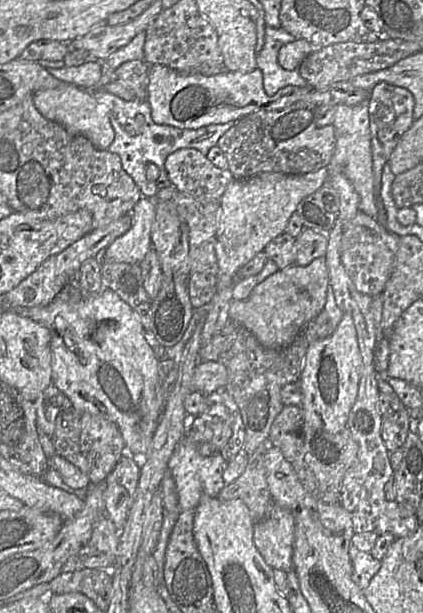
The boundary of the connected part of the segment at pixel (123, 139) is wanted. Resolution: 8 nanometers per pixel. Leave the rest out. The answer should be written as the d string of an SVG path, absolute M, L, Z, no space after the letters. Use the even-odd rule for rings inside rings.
M104 65L100 82L93 94L97 103L108 112L115 132L114 140L108 150L120 157L123 169L132 177L144 197L153 199L159 189L163 187L159 182L148 181L146 170L150 163L158 166L158 168L164 168L167 156L181 148L194 148L206 155L210 148L216 146L222 135L236 122L210 124L197 129L181 129L171 125L157 124L152 120L151 107L146 99L127 101L102 89L106 84L115 80L115 69ZM137 114L143 115L144 121L137 130L133 130L128 118L133 118Z

